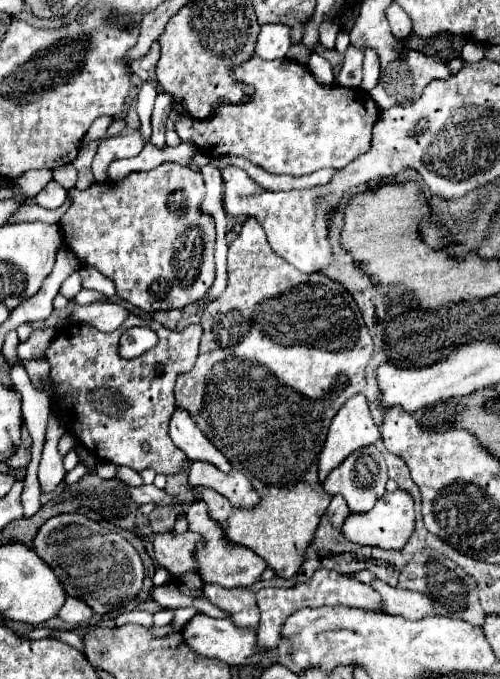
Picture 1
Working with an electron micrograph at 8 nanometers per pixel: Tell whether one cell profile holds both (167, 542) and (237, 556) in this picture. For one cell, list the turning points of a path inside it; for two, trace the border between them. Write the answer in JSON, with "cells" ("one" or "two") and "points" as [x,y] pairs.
{"cells":"two","points":[[188,530],[193,531],[195,534],[201,535],[202,546],[201,548],[197,548],[196,551],[199,574]]}

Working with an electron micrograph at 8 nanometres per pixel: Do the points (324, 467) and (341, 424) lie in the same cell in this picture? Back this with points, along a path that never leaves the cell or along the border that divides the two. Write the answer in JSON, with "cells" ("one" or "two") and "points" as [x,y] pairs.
{"cells":"one","points":[[339,448]]}

